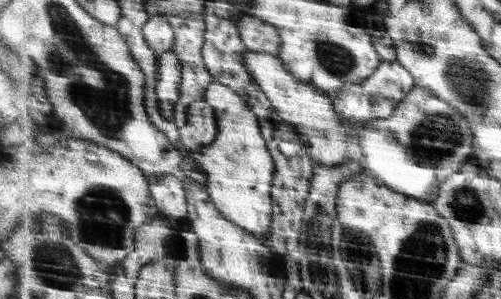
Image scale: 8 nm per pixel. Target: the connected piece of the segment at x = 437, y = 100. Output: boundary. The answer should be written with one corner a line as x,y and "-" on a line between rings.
249,50
244,56
246,66
278,109
279,115
286,123
293,125
297,132
301,132
308,153
317,164
341,165
349,158
357,158
382,184
411,197
435,201
437,197
433,197
433,177
437,180
437,185
445,185
447,178
459,173
474,153
477,135
473,131
470,119
458,107
426,87
415,86
390,118
344,119
337,113
333,97
321,91
312,81
299,79
293,75
278,55

